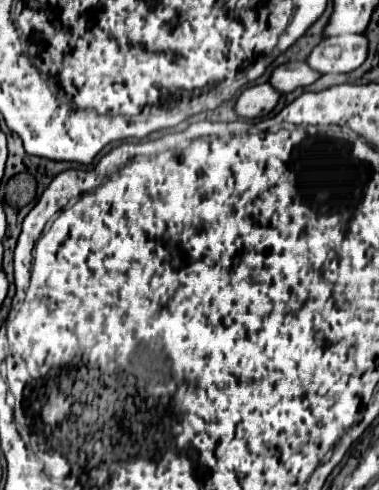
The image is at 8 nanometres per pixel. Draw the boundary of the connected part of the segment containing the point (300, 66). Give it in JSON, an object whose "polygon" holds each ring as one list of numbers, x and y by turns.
{"polygon":[[295,61,295,63,285,63,275,67,269,77,269,85,279,93,291,93,297,87,311,85,315,79,319,79,319,73,315,73,313,69,307,69,305,63]]}

